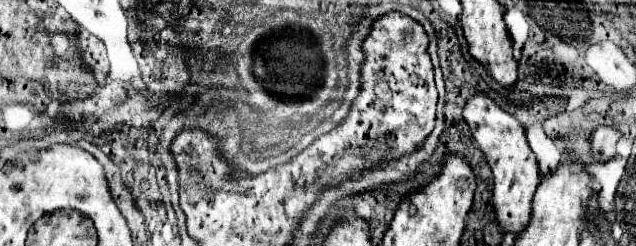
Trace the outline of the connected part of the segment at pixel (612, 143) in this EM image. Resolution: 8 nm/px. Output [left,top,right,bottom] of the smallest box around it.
[590,127,620,163]

